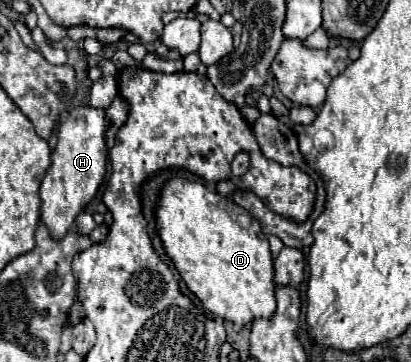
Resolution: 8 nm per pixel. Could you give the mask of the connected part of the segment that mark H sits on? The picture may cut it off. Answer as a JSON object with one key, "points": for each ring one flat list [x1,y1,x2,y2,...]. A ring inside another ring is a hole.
{"points":[[76,107,58,127,58,145,52,151,52,165,40,183,40,219,52,239,62,239,72,229,76,215,94,199,104,181,108,157,104,145,106,125,104,109]]}

